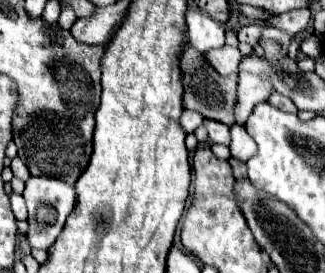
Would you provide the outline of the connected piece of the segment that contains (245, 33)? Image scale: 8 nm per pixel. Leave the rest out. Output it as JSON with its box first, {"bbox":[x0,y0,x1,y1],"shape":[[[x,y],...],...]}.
{"bbox":[238,24,261,46],"shape":[[[250,24],[242,27],[238,31],[238,40],[240,42],[247,42],[251,46],[255,46],[259,43],[261,34],[261,27],[257,24]]]}

